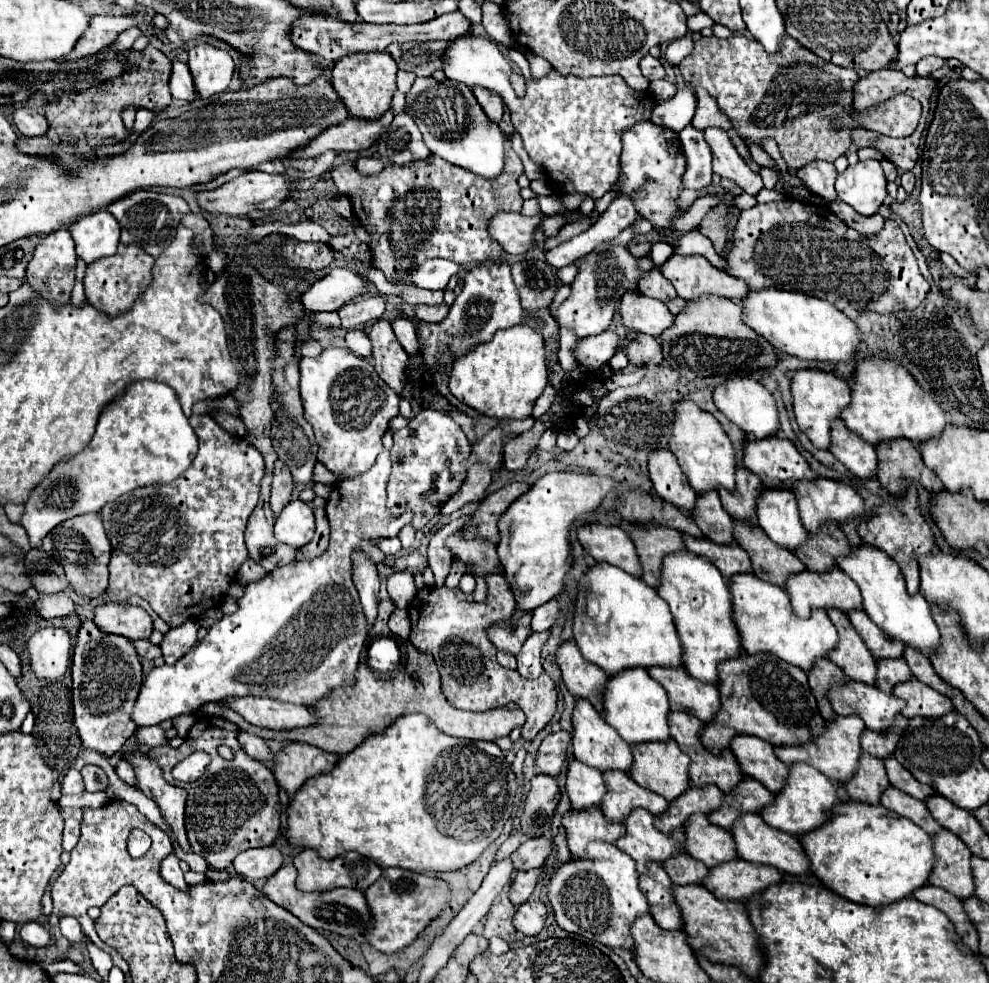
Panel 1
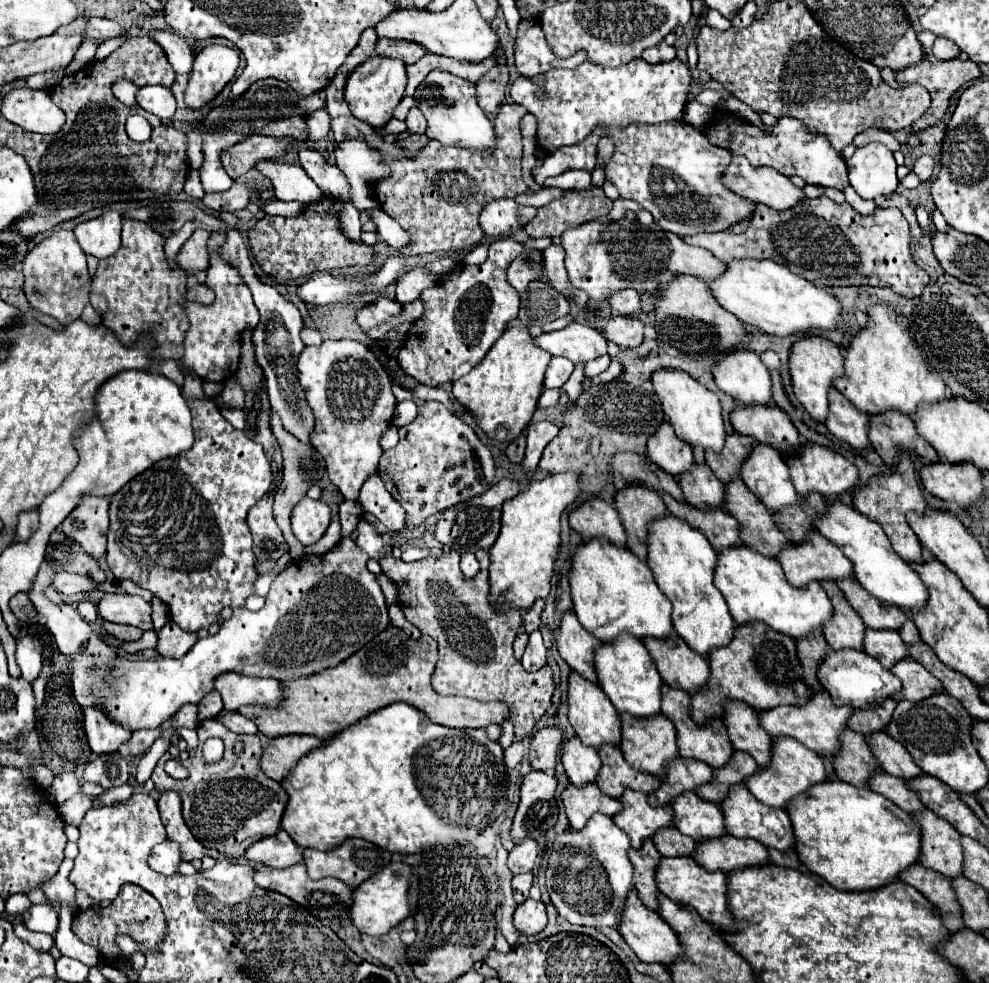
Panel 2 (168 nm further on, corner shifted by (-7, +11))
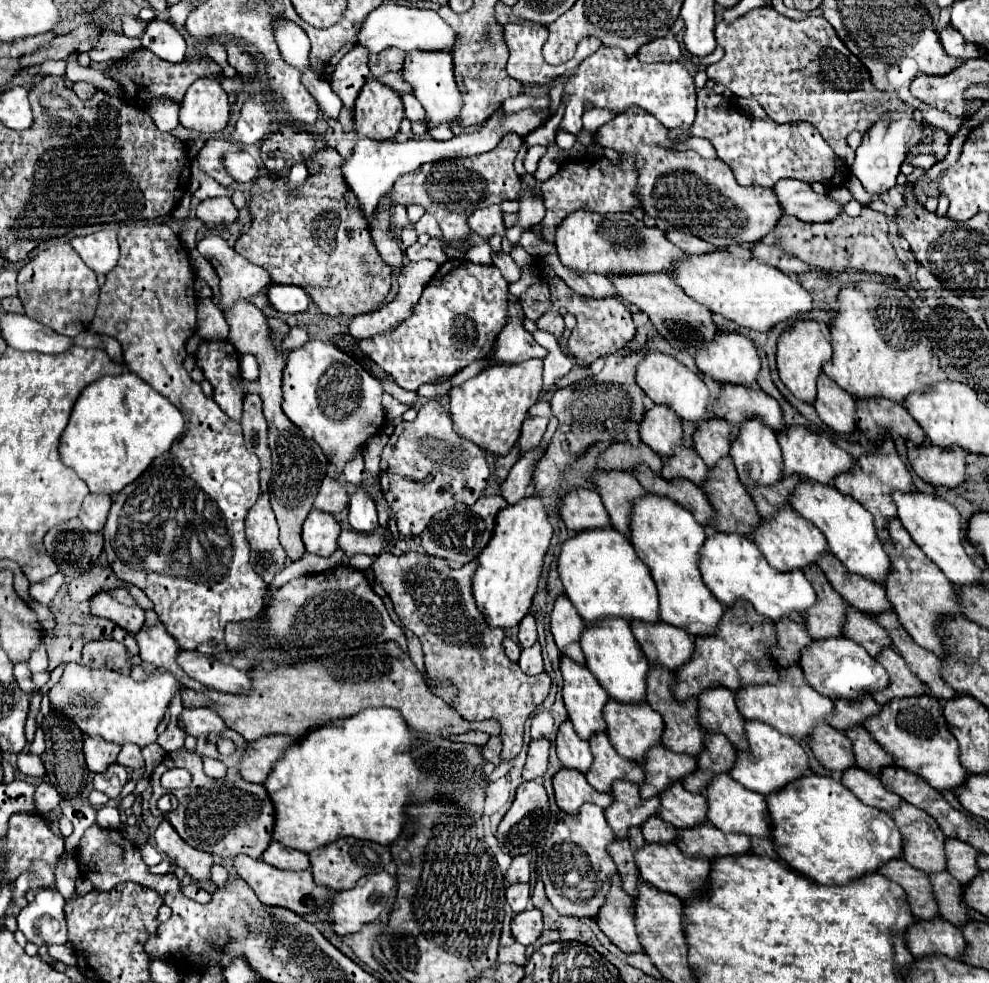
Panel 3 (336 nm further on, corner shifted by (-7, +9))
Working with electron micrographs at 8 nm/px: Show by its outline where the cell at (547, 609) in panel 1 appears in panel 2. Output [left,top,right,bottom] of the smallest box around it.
[523,599,545,633]

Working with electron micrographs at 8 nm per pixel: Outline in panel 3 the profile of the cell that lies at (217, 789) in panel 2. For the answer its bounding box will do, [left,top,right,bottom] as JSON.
[149,729,275,859]

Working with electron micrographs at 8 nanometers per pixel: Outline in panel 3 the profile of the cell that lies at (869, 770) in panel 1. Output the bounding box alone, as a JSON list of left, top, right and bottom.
[811,723,855,773]

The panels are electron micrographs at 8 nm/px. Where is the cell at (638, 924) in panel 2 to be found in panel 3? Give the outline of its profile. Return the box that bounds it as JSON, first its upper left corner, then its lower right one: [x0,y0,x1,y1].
[597,875,643,953]

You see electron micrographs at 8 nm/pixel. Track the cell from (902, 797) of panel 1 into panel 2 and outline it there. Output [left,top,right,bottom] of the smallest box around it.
[869,771,925,813]

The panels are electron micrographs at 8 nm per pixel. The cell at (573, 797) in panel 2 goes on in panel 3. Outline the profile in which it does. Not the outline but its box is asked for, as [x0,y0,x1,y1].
[553,769,613,815]

